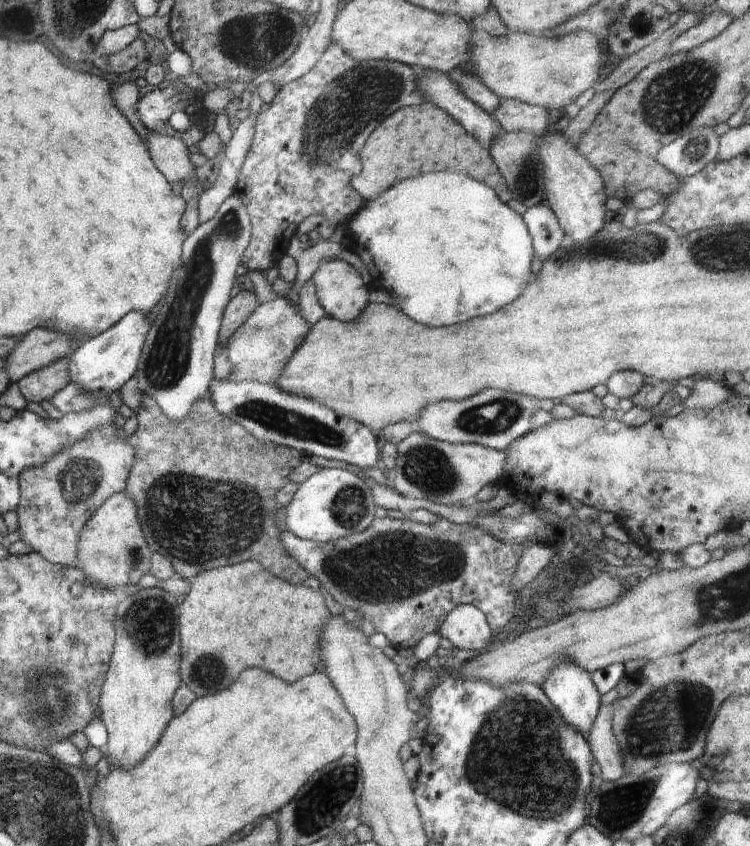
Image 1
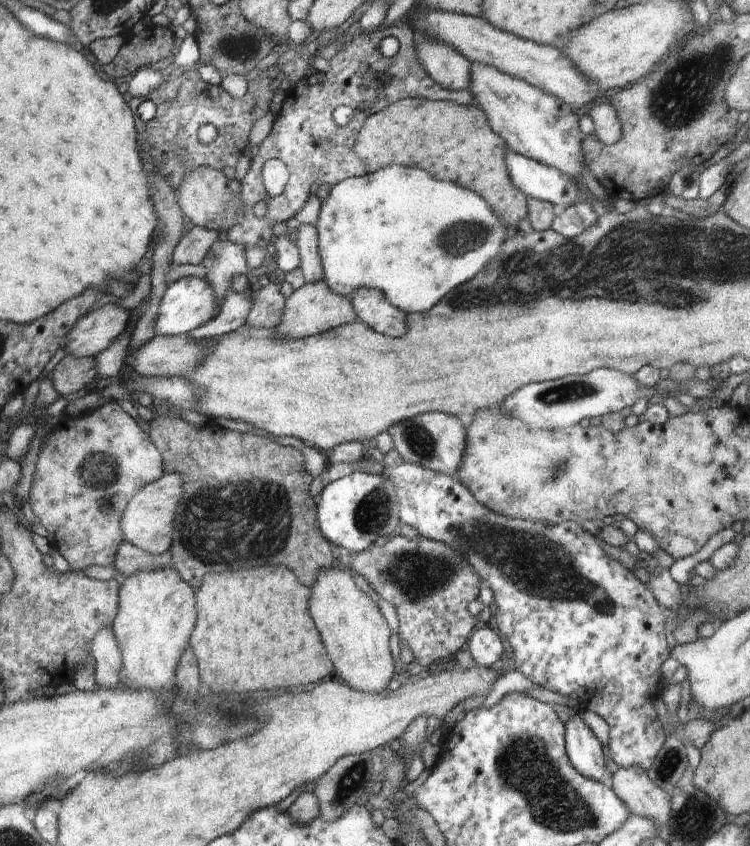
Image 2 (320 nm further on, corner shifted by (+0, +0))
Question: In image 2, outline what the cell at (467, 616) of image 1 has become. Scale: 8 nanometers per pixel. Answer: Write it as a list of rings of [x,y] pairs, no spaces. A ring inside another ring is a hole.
[[[486,627],[478,630],[474,636],[470,636],[470,646],[467,650],[478,665],[492,667],[504,652],[502,646],[504,644],[500,636],[494,630],[490,630],[490,627]]]

